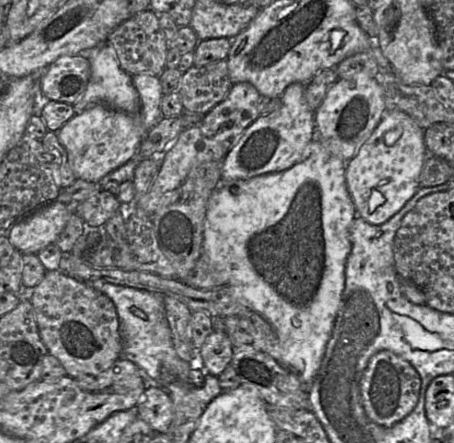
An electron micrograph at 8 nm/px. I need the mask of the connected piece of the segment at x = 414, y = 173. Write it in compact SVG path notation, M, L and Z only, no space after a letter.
M386 111L371 136L346 163L346 182L357 216L381 225L398 213L416 194L428 151L422 129L401 111Z

